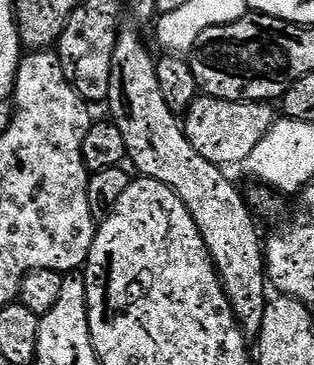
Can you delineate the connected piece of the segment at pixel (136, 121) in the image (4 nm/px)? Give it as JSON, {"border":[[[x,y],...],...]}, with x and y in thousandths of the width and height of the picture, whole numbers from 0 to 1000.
{"border":[[[395,77],[373,107],[373,129],[360,151],[360,184],[366,197],[354,203],[354,236],[338,285],[354,288],[350,329],[373,348],[385,348],[385,370],[398,370],[398,403],[414,449],[430,449],[452,482],[510,496],[535,507],[589,556],[589,567],[615,589],[627,622],[640,633],[646,660],[672,690],[672,712],[685,718],[685,734],[697,742],[697,764],[710,775],[710,795],[736,833],[736,849],[761,879],[761,896],[777,915],[818,918],[838,893],[850,827],[857,822],[857,762],[844,723],[844,660],[825,652],[818,597],[787,562],[783,537],[758,518],[701,455],[682,452],[666,436],[653,436],[602,392],[589,370],[573,323],[525,282],[525,260],[513,260],[513,227],[500,216],[494,181],[497,159],[481,159],[475,137],[455,126],[455,112],[424,82]]]}

